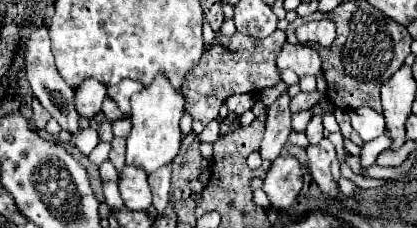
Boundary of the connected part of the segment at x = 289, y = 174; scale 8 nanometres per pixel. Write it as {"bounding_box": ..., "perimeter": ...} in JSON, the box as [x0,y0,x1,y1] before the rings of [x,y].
{"bounding_box":[263,153,303,209],"perimeter":[[[281,153],[271,163],[263,183],[263,191],[267,193],[271,205],[275,209],[287,209],[297,199],[301,187],[303,187],[301,163],[295,157]]]}

